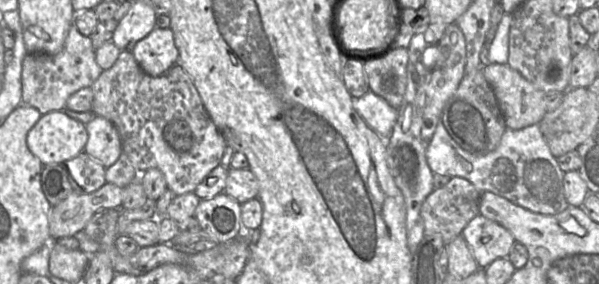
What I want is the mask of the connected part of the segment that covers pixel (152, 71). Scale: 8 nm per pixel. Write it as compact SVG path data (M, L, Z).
M154 28L131 52L141 69L150 76L160 76L178 63L178 50L170 28Z

